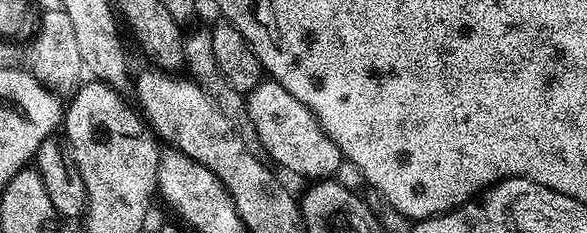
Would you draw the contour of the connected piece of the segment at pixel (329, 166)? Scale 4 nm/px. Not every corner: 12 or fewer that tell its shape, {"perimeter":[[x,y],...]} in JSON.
{"perimeter":[[274,81],[246,98],[263,154],[308,181],[342,164],[315,113]]}

